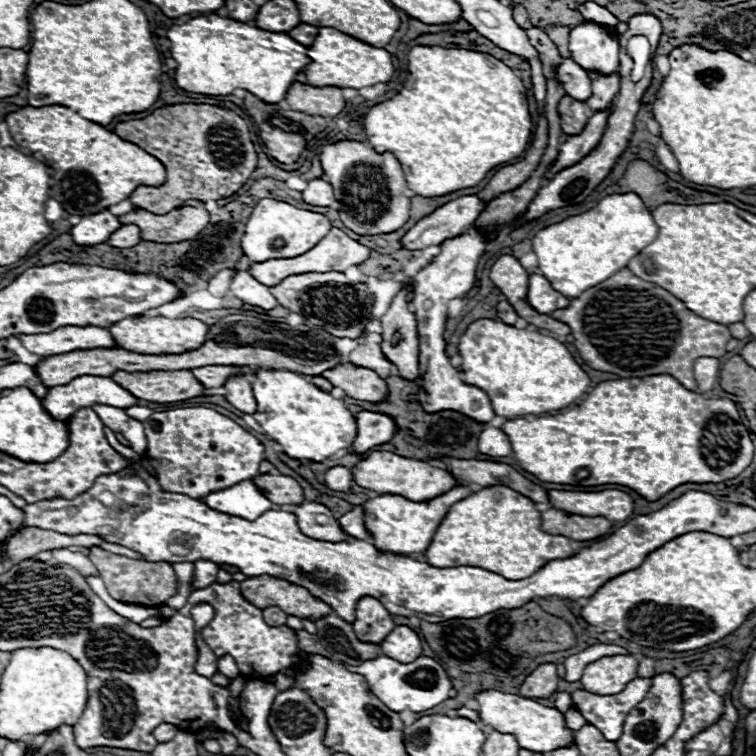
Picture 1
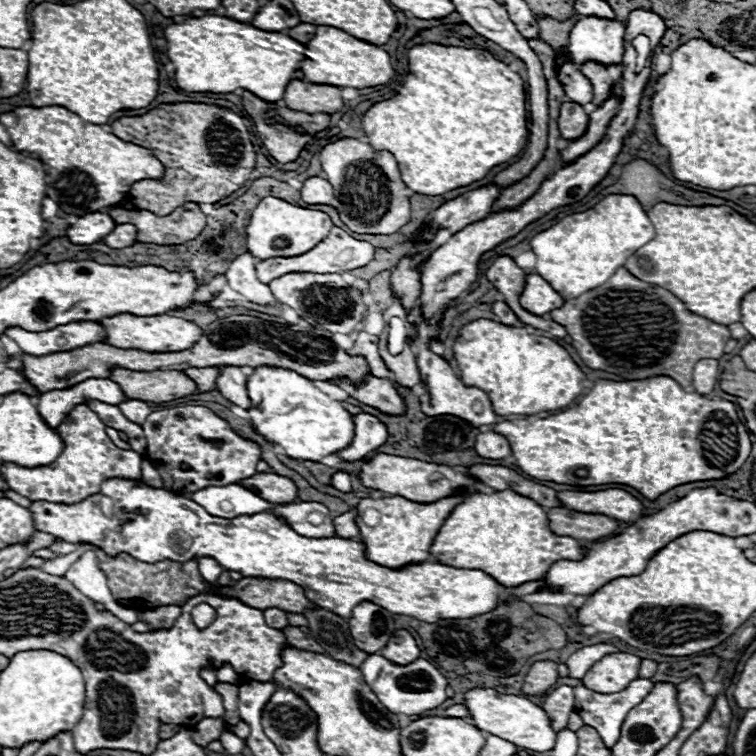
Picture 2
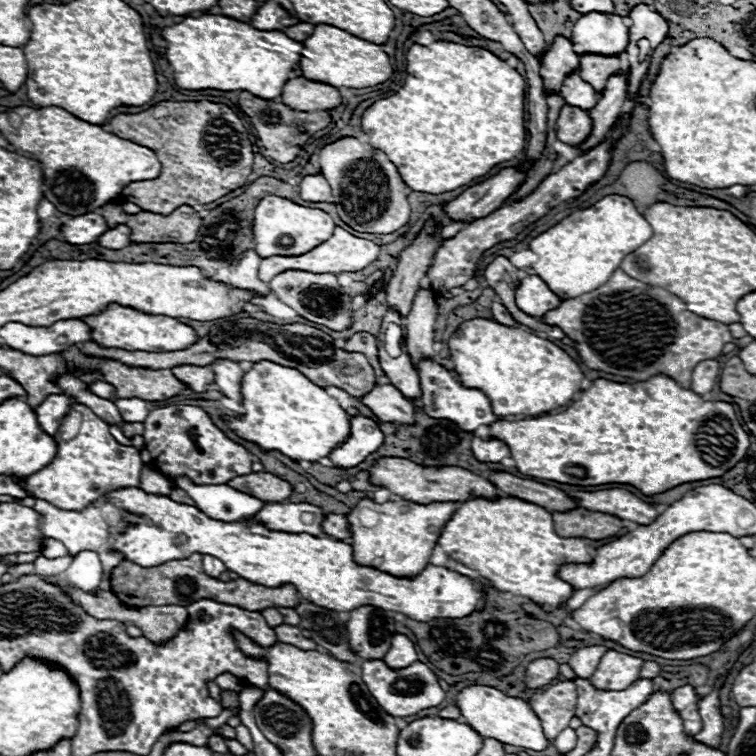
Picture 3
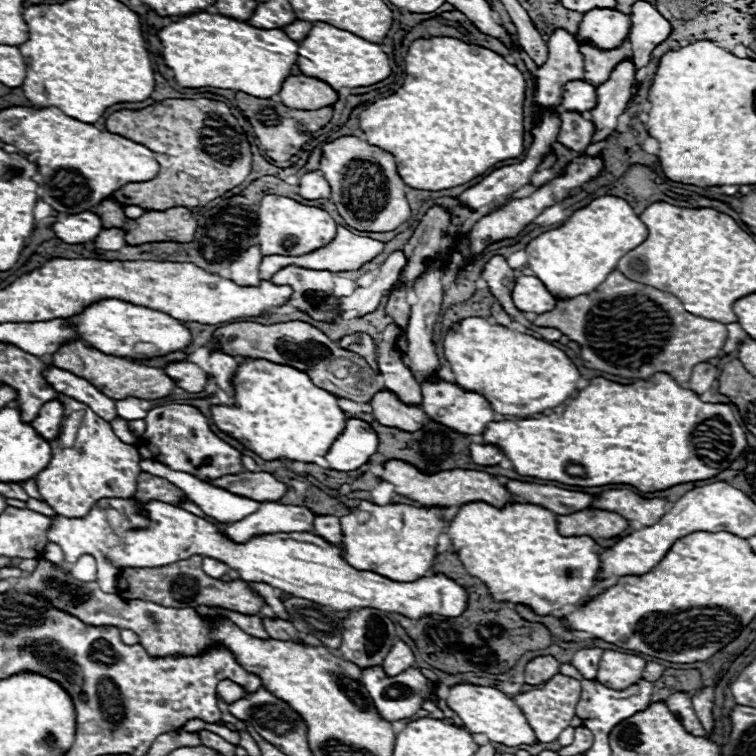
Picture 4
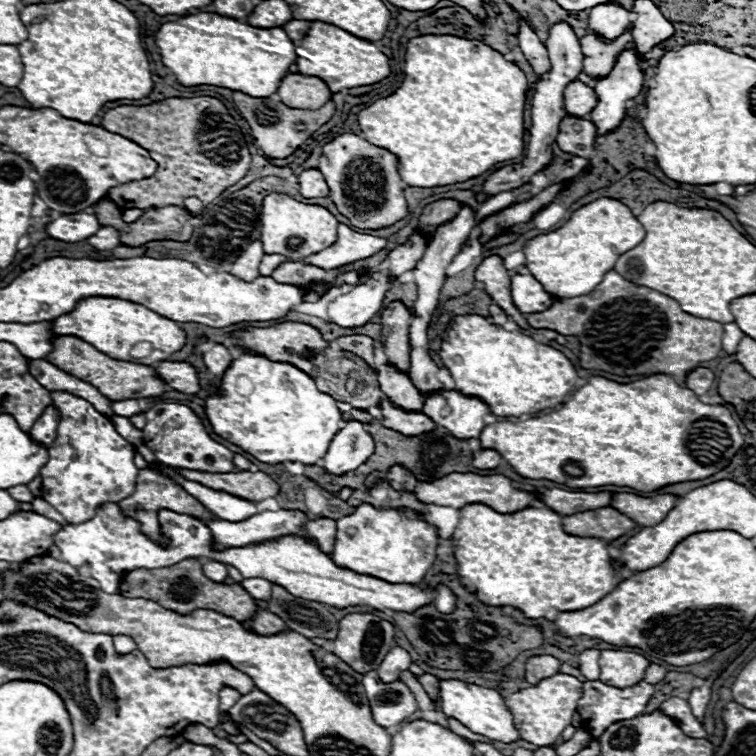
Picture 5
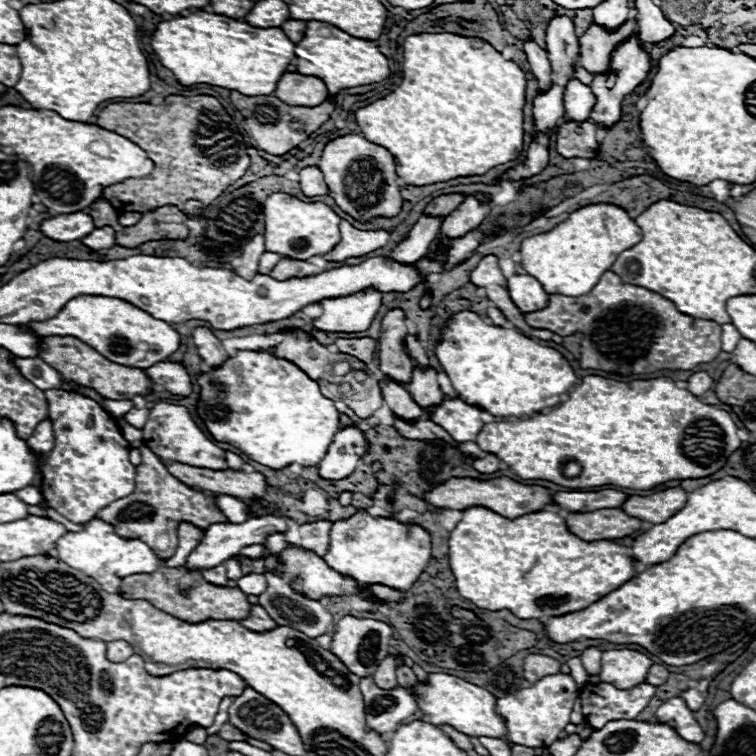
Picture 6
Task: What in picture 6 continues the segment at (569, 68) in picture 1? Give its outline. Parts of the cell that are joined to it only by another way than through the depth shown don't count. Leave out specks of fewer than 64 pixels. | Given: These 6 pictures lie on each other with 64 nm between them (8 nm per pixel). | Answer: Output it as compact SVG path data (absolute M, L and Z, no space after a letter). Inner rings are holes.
M572 78L572 80L566 82L562 104L564 104L566 120L588 120L590 110L596 104L596 98L594 98L590 86L586 86L580 80Z

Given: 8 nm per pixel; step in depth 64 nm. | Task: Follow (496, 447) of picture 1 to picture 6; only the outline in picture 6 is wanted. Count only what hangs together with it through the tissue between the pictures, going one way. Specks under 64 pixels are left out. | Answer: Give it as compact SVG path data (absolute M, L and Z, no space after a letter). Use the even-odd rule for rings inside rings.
M486 456L486 458L480 458L480 460L474 460L472 462L472 468L478 470L480 474L492 474L492 472L498 472L500 470L500 460L496 456Z

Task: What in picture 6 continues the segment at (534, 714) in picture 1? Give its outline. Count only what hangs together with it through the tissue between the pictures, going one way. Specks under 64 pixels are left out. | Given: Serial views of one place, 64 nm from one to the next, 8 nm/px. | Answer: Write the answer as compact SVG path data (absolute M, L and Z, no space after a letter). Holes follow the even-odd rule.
M430 672L426 682L418 682L410 694L414 696L422 714L430 716L430 724L436 726L452 726L466 736L488 736L488 738L502 738L506 734L506 724L500 716L494 714L496 698L480 686L474 686L458 676Z

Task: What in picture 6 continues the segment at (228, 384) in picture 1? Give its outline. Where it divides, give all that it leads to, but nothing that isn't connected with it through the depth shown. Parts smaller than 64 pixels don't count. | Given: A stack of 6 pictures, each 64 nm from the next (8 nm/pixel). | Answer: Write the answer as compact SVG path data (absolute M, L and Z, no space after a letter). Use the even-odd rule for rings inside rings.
M206 326L194 328L192 330L192 340L194 340L196 348L198 348L198 354L206 360L208 366L218 366L228 358L226 350L222 348L220 340L212 334L210 328L206 328Z

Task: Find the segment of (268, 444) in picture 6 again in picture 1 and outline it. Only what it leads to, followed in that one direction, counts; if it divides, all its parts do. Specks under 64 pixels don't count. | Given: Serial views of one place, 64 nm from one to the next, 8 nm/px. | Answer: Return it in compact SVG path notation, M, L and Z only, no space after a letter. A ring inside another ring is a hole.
M260 368L256 370L252 378L252 392L256 398L256 412L252 414L254 420L262 426L264 434L270 436L272 440L280 442L284 446L284 452L290 458L296 460L312 460L312 462L324 462L328 456L336 454L338 450L350 448L356 436L356 418L354 414L344 406L342 400L334 400L328 392L322 392L314 384L306 380L306 376L288 372L288 370L270 370L270 368Z

